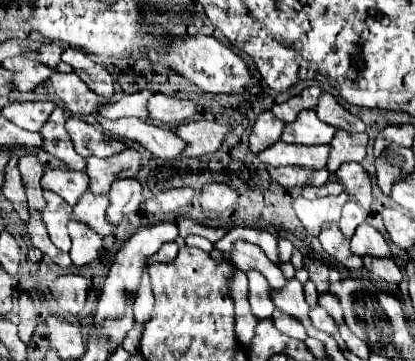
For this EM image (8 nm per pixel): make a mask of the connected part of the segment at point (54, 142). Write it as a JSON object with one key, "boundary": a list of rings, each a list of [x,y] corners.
{"boundary":[[[56,108],[48,122],[42,126],[40,136],[42,136],[42,150],[46,150],[48,154],[56,156],[58,160],[62,160],[70,170],[84,170],[86,168],[86,160],[82,156],[78,156],[78,152],[72,146],[72,140],[64,128],[66,116],[60,108]]]}

